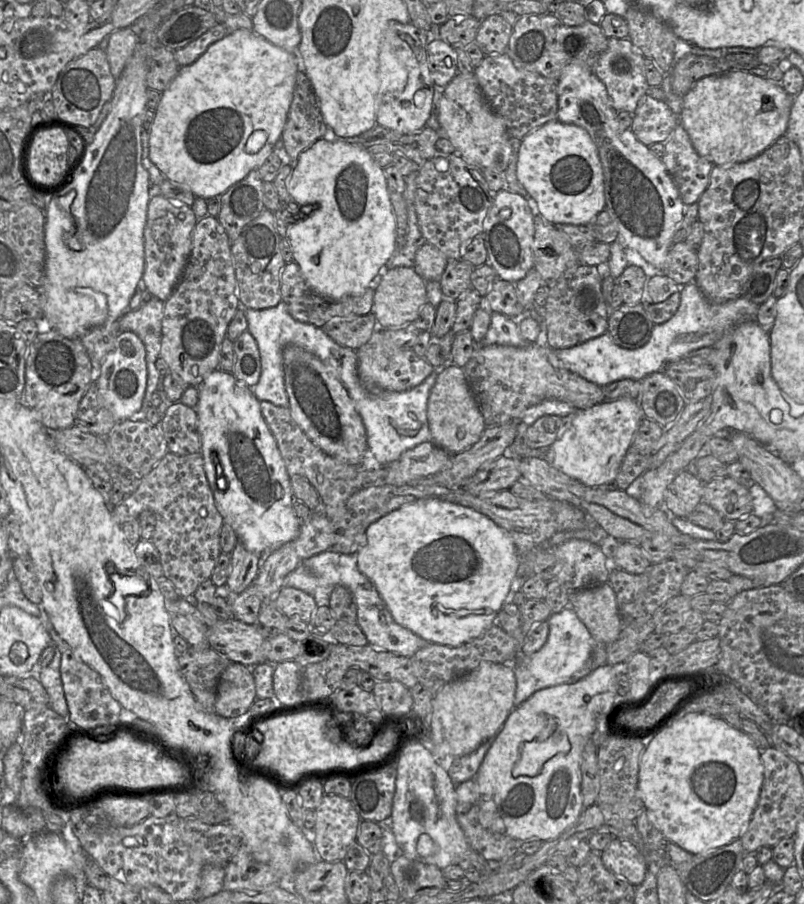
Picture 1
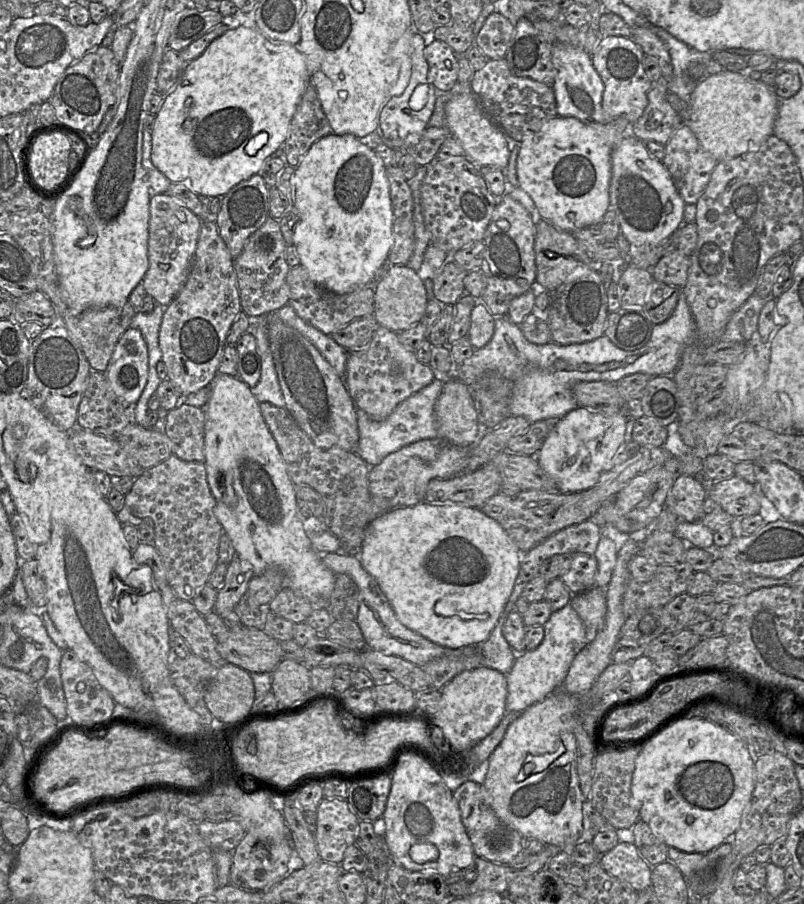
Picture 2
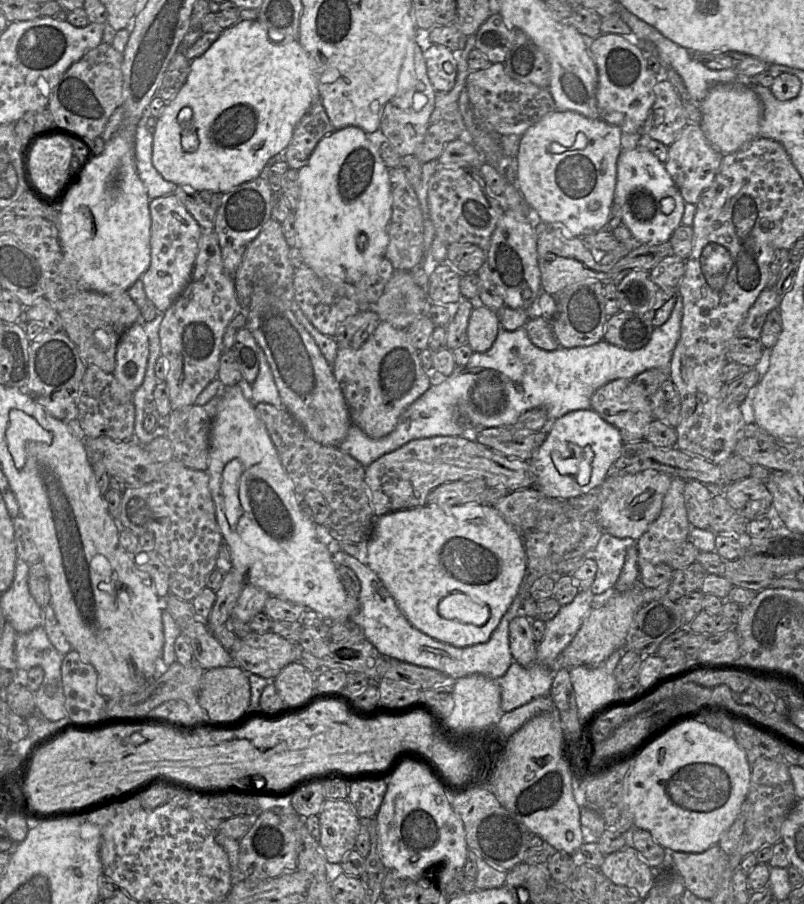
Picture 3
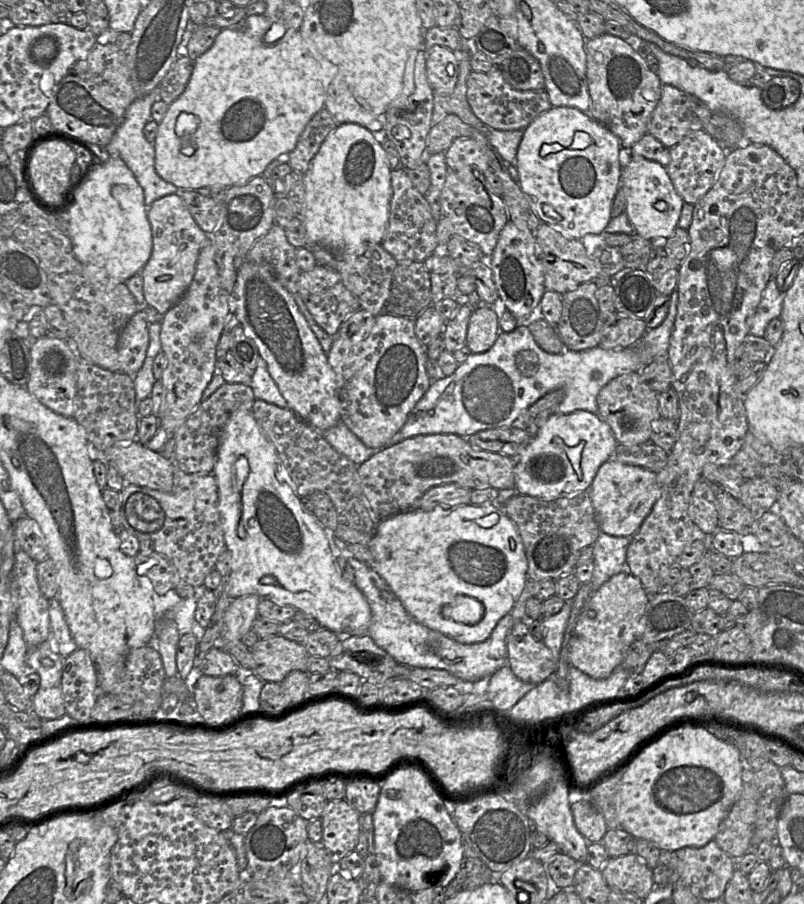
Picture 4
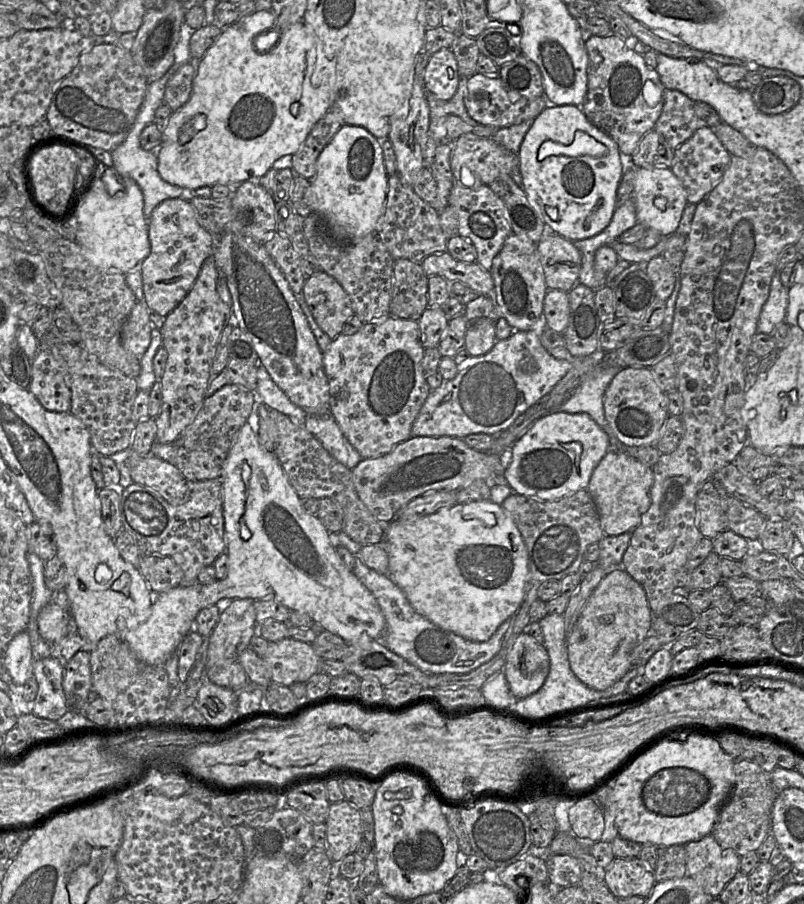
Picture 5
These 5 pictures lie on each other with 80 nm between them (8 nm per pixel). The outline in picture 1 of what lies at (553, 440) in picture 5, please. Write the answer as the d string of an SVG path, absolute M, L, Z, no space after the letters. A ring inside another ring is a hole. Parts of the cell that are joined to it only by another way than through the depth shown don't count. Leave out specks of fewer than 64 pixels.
M606 400L567 418L560 438L545 450L545 460L557 470L589 487L613 486L633 436L644 418L637 400Z

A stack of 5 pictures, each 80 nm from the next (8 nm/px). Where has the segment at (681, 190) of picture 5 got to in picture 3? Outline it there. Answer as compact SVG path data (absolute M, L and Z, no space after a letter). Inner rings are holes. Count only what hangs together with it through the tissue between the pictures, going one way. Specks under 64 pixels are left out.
M642 147L621 151L617 161L614 203L620 206L622 224L641 244L660 244L669 241L673 232L681 225L686 204L664 164ZM667 197L675 201L674 211L669 215L665 215L661 210L661 201Z

